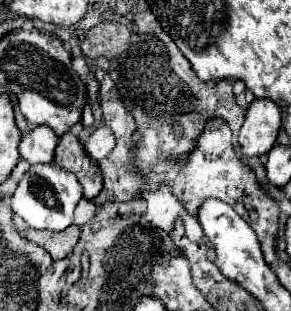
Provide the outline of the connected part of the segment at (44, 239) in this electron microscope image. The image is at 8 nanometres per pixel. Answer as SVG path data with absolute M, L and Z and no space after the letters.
M69 226L63 232L45 232L45 230L23 230L21 232L23 238L27 238L29 242L35 242L39 246L43 246L53 260L63 260L65 256L71 254L73 246L77 244L79 238L79 228L77 226Z

